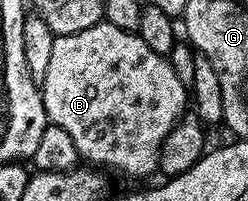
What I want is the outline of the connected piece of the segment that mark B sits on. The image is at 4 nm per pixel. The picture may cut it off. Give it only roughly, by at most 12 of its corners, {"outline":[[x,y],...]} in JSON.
{"outline":[[105,21],[56,35],[41,90],[84,164],[143,179],[189,107]]}

